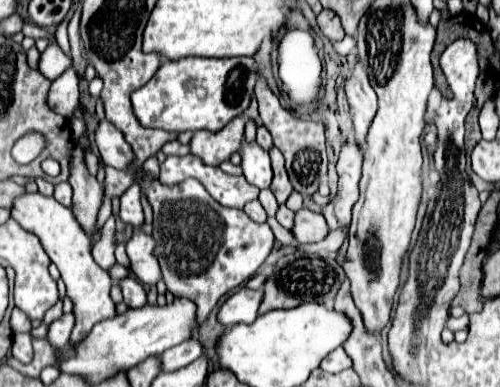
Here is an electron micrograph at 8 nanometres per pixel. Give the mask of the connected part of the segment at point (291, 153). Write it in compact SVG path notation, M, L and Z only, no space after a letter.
M259 75L257 87L255 87L255 97L259 101L261 123L269 129L269 133L273 135L275 147L283 153L287 173L289 173L289 177L293 177L293 187L299 193L307 193L307 195L317 193L317 187L319 187L317 177L327 173L327 153L325 153L323 125L307 121L307 119L299 119L291 111L283 109L283 105L277 99L277 95L267 87L267 83L265 83L265 79L261 75Z

